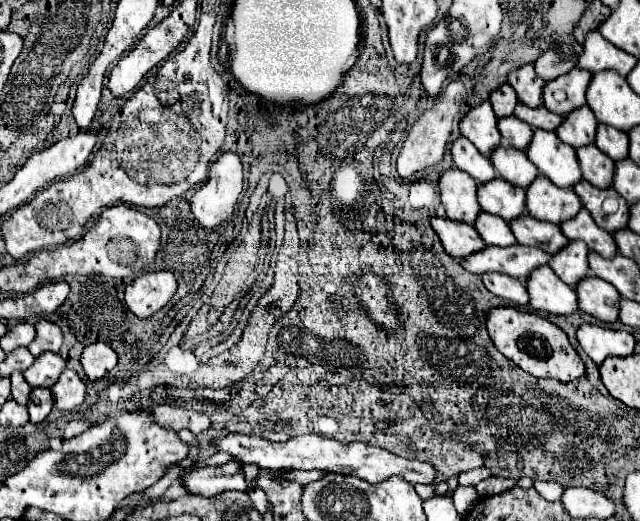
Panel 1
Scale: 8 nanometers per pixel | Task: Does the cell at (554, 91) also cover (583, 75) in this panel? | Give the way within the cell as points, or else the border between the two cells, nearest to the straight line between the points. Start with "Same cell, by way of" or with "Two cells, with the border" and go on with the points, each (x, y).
Same cell, by way of (567, 79)

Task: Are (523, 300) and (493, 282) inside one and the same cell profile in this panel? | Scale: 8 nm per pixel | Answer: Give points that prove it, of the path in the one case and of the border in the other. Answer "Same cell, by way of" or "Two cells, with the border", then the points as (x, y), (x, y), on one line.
Same cell, by way of (509, 285)

